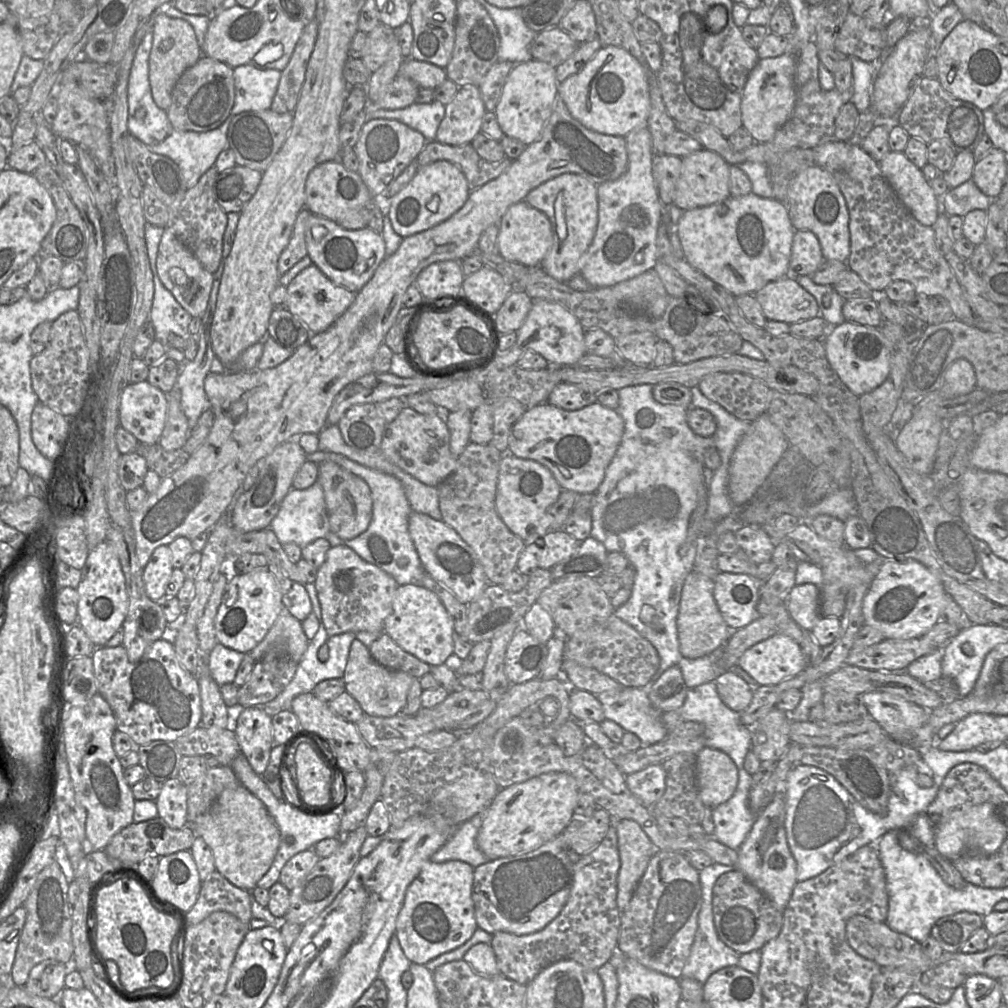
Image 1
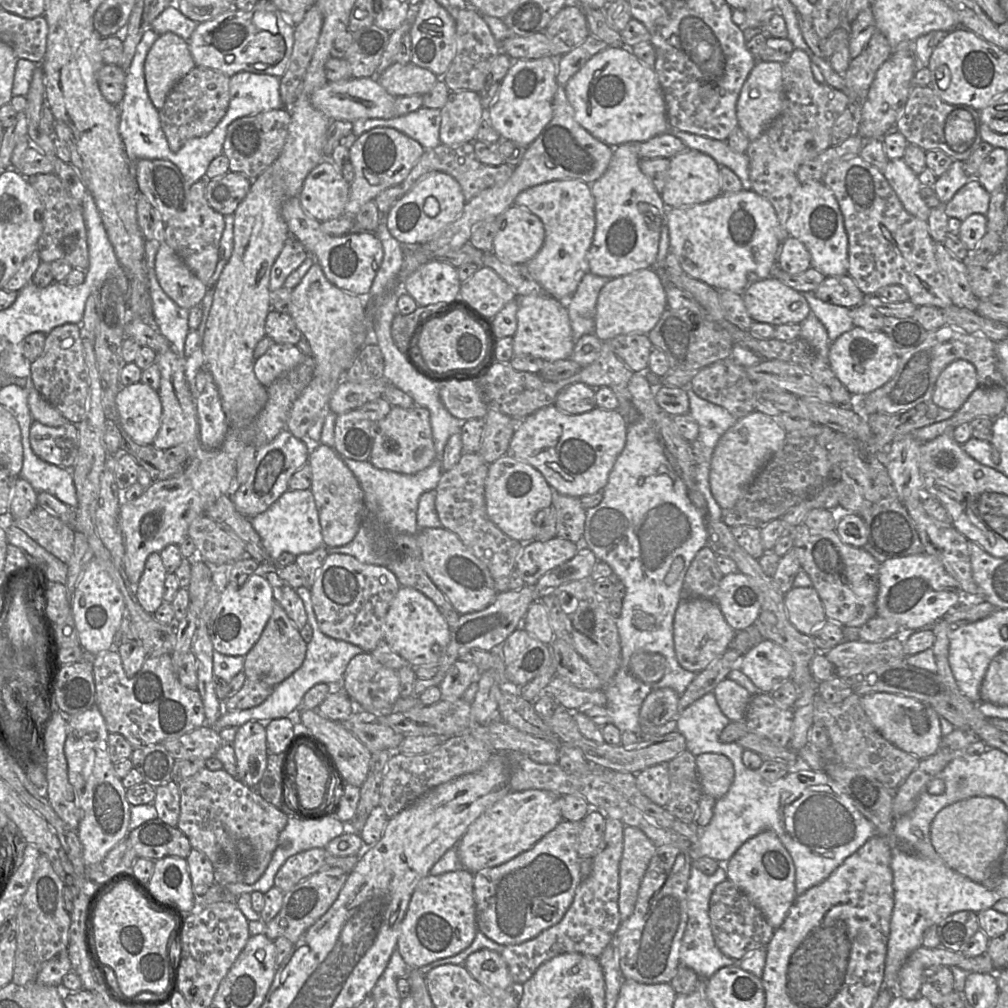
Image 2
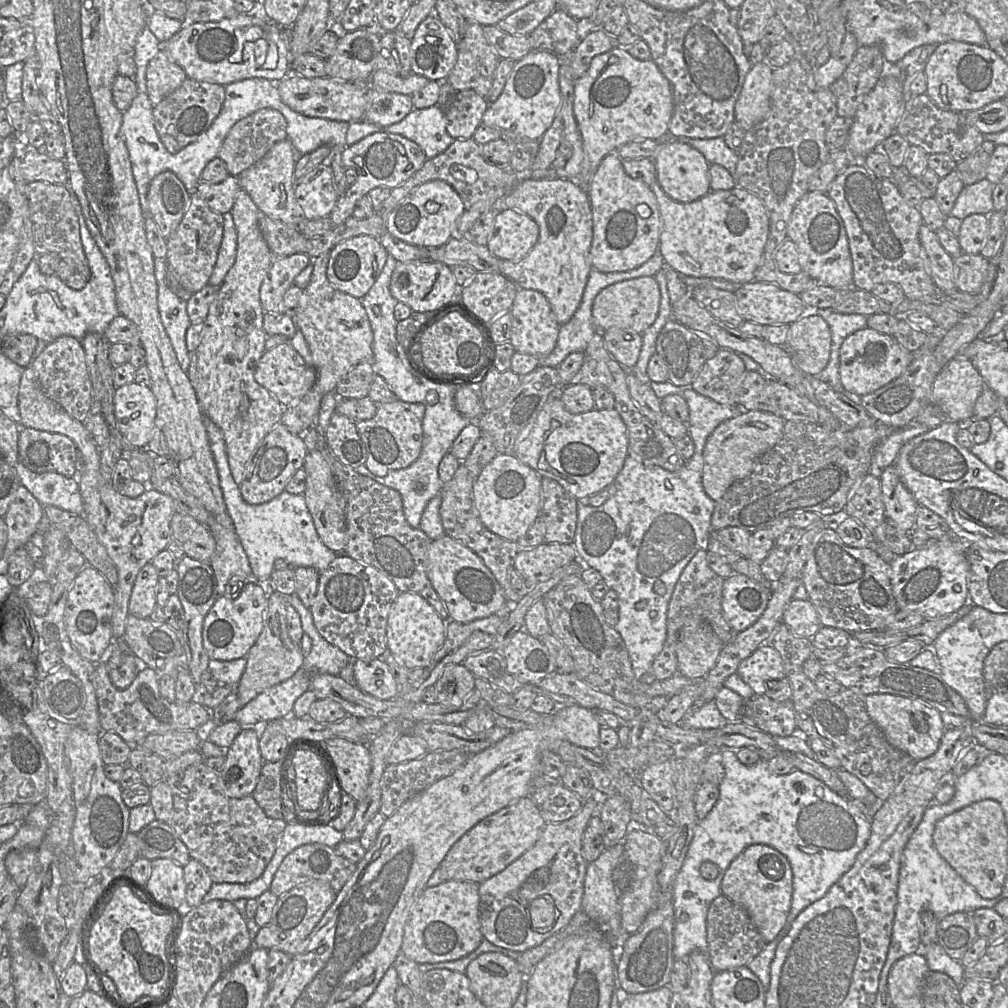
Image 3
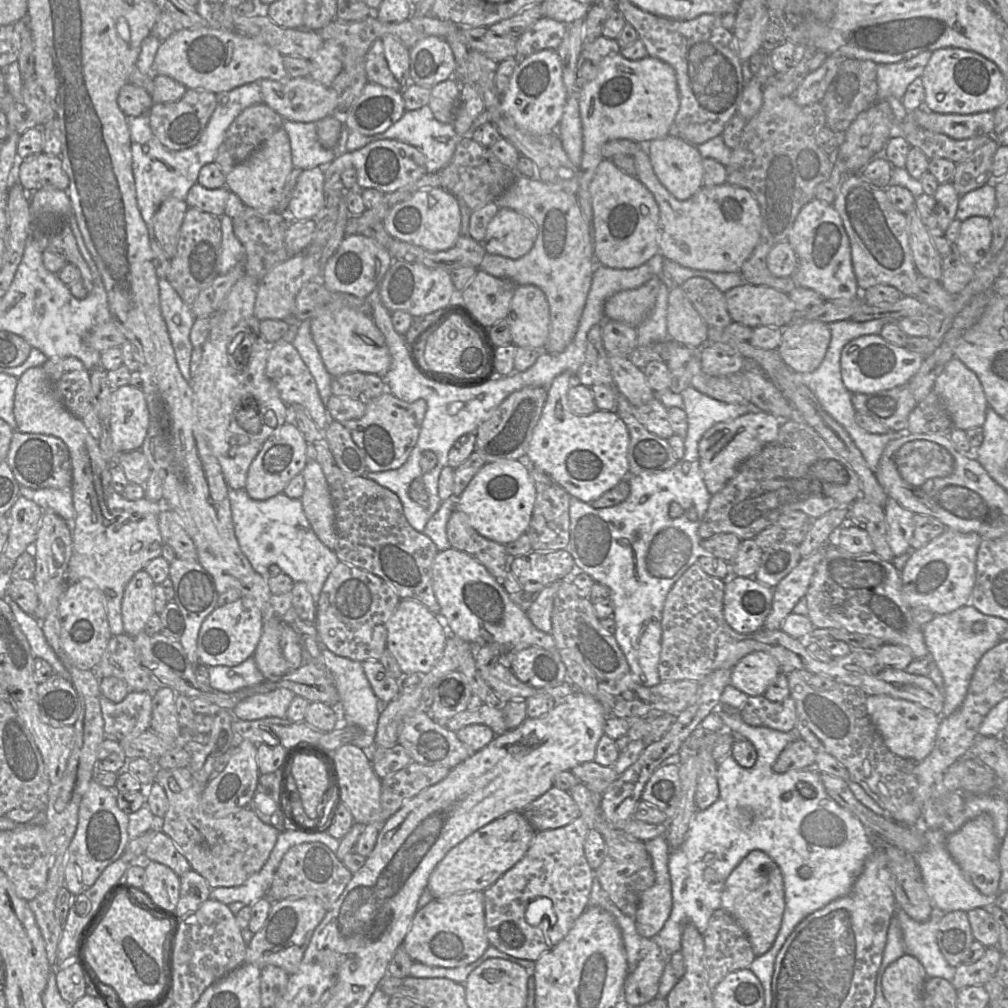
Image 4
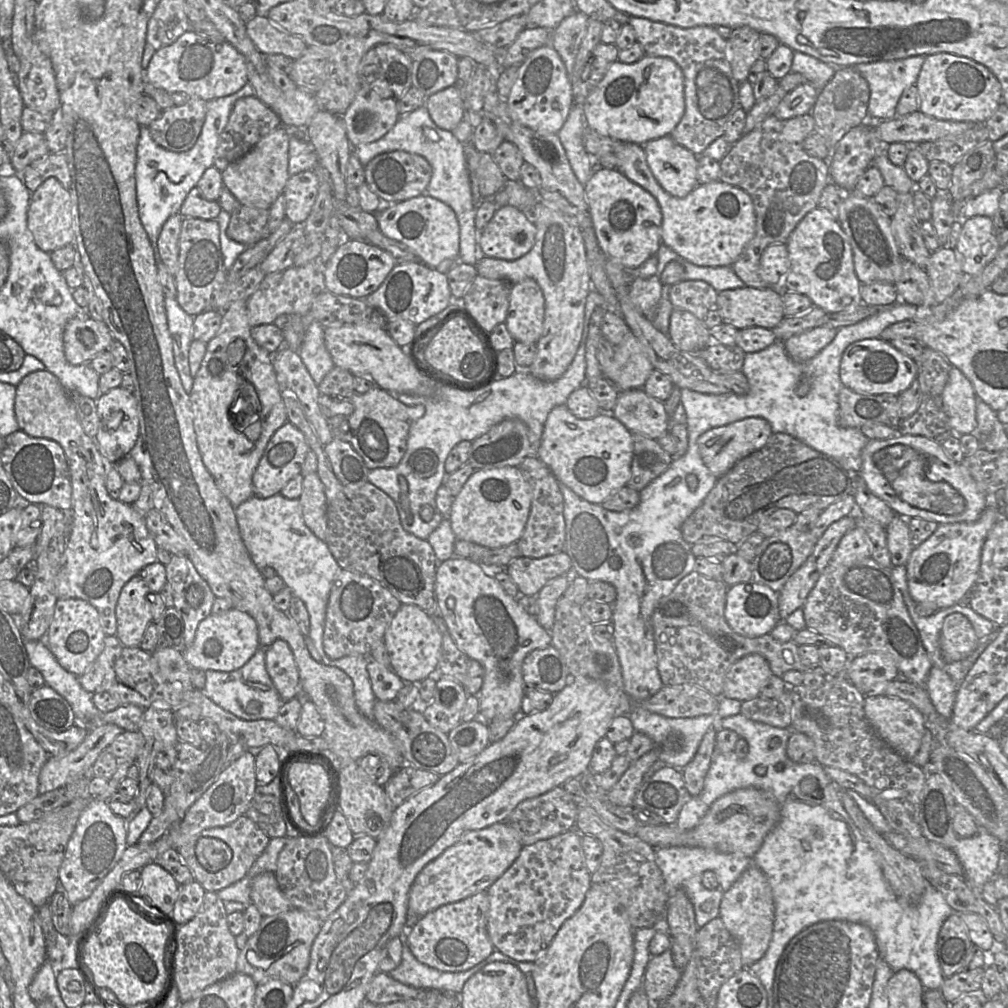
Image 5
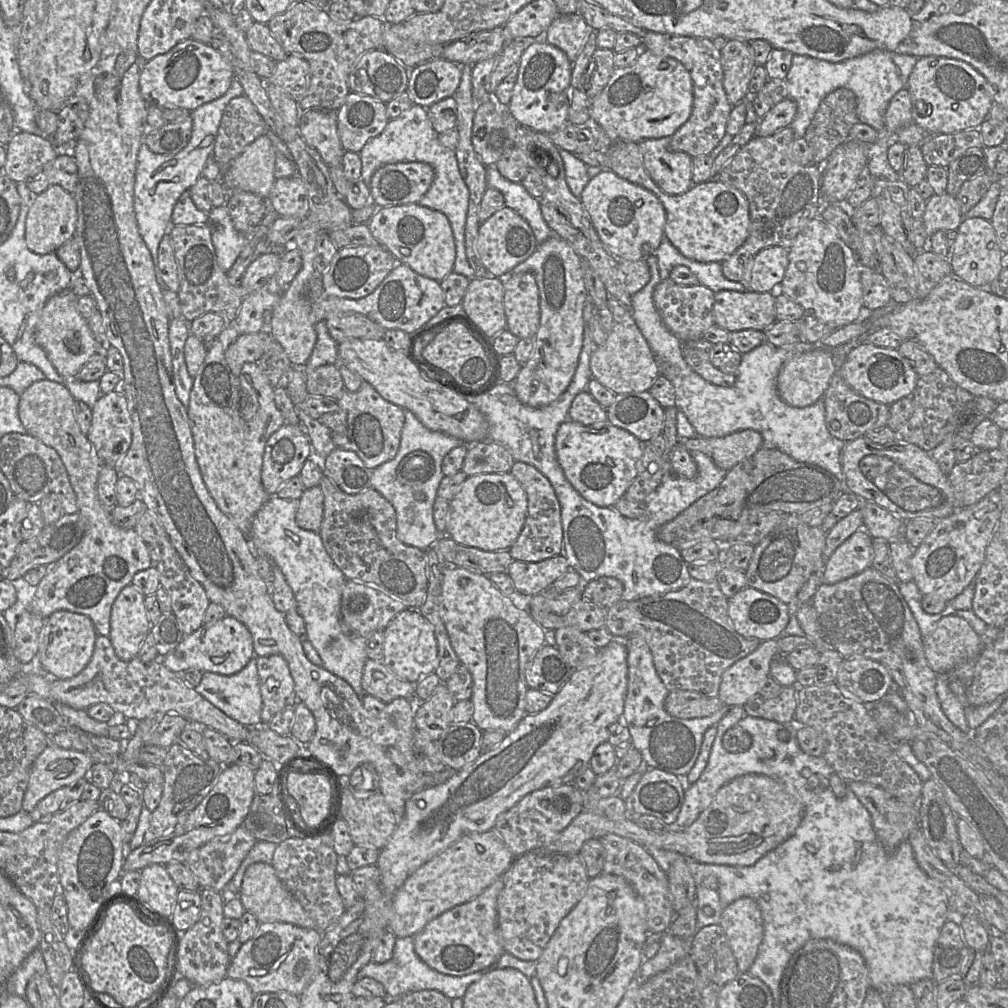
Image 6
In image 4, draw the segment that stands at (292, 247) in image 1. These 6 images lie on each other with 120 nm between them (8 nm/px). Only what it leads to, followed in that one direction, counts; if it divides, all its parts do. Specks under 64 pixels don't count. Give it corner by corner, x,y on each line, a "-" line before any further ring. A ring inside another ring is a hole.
299,254
273,267
258,284
254,305
255,317
264,319
283,320
295,313
296,296
308,282
323,282
319,267
321,254

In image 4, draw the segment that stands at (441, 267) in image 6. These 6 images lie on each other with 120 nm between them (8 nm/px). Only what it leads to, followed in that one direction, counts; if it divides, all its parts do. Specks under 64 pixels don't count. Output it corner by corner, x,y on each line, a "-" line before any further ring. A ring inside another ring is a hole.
423,188
410,199
395,205
382,222
394,239
411,243
431,252
445,251
453,247
461,235
459,200
443,188

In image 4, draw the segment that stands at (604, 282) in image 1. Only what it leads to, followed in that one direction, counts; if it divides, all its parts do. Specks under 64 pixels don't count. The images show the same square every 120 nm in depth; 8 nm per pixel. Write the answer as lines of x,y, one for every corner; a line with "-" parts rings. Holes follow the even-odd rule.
611,159
597,167
590,183
594,256
598,265
631,269
659,253
660,217
653,194
637,178
623,173

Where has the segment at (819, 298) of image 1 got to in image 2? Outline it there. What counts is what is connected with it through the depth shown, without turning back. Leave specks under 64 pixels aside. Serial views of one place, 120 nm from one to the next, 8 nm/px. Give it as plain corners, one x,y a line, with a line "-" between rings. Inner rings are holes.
813,292
802,294
809,304
812,315
824,325
831,343
854,327
850,315
852,308
826,303
818,299

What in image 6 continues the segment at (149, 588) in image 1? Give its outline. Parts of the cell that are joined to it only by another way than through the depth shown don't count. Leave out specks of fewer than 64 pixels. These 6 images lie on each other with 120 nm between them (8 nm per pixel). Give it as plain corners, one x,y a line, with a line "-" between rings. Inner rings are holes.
131,583
121,590
112,605
109,638
121,660
129,661
137,657
144,639
150,633
151,622
145,597

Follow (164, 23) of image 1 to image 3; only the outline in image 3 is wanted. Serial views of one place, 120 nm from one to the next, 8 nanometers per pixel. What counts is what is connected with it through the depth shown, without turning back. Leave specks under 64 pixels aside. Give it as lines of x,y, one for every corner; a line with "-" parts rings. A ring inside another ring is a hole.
161,49
149,62
146,70
146,86
153,106
173,93
187,78
184,69

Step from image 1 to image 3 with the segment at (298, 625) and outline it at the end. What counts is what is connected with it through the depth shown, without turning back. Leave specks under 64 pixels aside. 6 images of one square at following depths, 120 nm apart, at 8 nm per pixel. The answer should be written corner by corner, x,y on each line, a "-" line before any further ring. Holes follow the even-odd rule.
277,591
271,592
268,596
268,607
264,628
255,644
247,654
247,664
239,683
235,686
235,691
241,702
241,706
246,705
265,690
275,686
290,677
302,666
304,653
298,644
295,644
288,633
286,597

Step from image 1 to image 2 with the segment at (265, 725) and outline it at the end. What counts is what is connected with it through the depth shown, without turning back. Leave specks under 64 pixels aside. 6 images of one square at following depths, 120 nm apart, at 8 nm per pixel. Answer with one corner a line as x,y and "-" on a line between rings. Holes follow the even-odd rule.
248,721
237,729
231,746
234,749
237,777
249,788
255,788
267,765
266,729
258,721

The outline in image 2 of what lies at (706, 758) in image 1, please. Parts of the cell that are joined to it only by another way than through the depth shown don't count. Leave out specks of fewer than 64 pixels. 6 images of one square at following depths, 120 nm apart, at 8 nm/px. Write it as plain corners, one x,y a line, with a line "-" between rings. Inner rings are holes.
703,753
695,757
702,794
715,800
723,797
734,779
732,762
724,755

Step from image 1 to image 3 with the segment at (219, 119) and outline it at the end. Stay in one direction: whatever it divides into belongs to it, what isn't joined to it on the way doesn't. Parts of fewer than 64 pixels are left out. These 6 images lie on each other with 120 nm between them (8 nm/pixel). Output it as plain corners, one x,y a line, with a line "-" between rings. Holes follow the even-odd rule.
186,78
184,82
153,109
158,135
171,154
195,142
219,115
225,100
225,86

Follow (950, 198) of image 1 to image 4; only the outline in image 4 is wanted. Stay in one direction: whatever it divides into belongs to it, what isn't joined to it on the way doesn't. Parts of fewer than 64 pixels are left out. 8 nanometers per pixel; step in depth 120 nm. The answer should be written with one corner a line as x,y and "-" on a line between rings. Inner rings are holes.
994,183
972,190
959,198
956,219
964,221
972,216
990,218
996,208
996,191

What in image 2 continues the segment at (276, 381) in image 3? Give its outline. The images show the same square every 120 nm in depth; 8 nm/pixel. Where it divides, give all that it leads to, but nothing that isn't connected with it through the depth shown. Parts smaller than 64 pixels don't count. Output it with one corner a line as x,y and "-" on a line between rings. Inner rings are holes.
273,343
264,355
255,360
254,374
263,386
268,387
302,363
304,356
296,345

